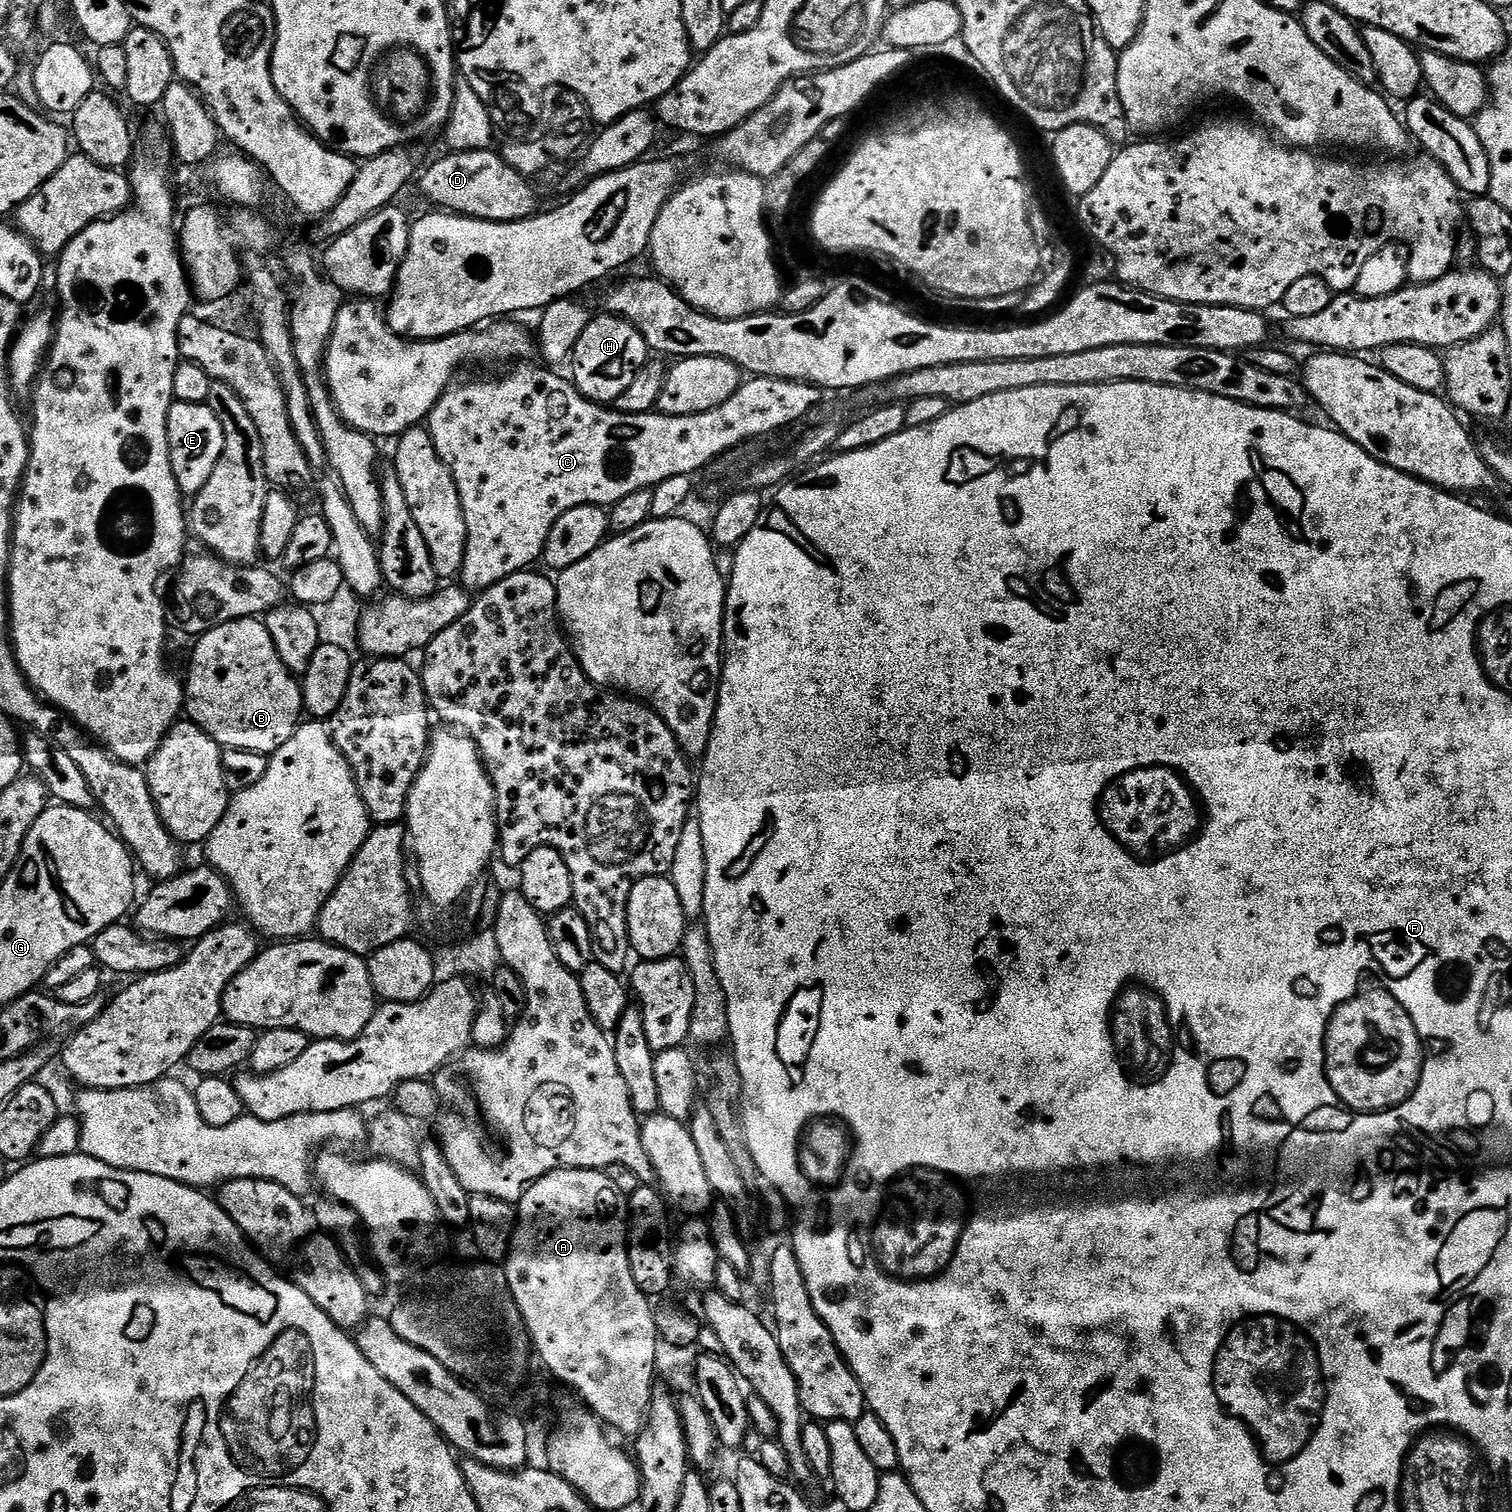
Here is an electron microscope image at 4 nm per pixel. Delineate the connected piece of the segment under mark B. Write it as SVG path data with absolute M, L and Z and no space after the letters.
M263 619L231 620L199 637L195 644L192 673L186 676L187 719L206 730L224 750L237 748L271 754L286 746L302 723L304 694L301 681L282 662Z

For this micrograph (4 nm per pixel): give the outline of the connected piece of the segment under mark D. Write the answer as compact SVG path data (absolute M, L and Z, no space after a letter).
M483 148L473 152L448 152L441 160L436 160L428 169L423 169L418 185L429 200L429 205L440 210L447 210L461 216L472 216L475 220L493 220L494 222L514 222L527 220L529 216L537 215L536 192L531 188L529 177L515 172L505 162L501 153L496 150Z

